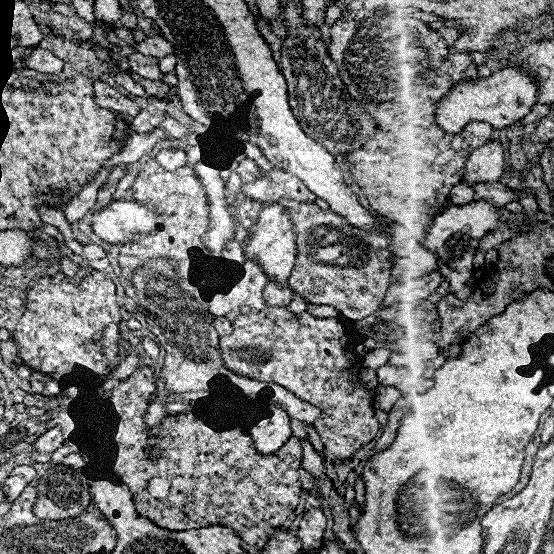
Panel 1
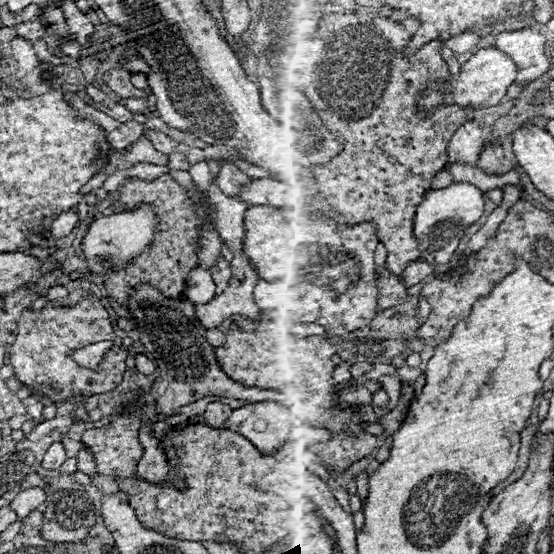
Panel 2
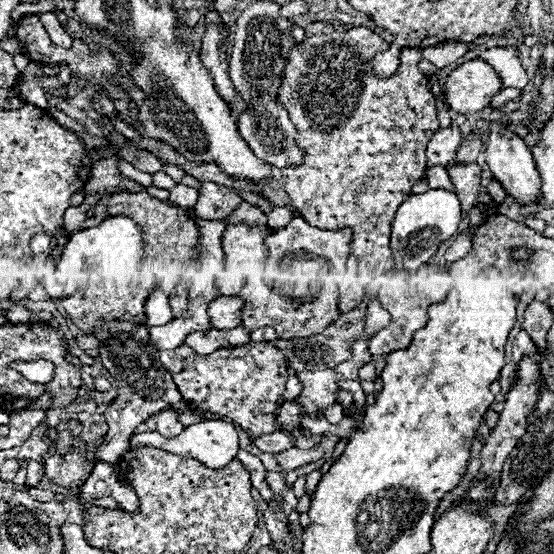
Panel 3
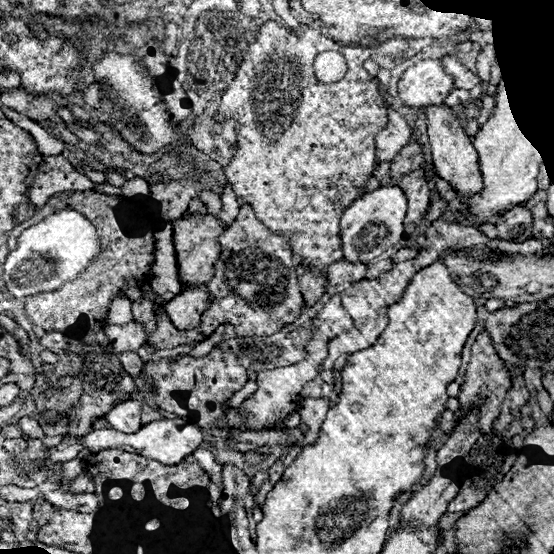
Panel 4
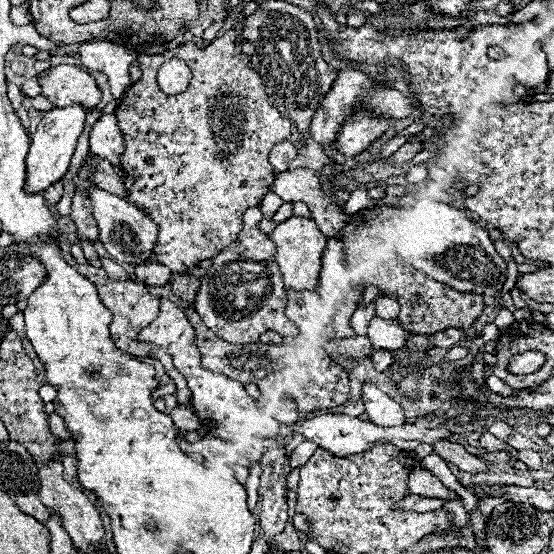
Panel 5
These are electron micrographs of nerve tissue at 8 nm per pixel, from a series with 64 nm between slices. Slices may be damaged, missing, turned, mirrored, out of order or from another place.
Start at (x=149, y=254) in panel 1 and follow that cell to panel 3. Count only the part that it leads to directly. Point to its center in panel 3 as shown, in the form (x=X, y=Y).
(x=173, y=244)

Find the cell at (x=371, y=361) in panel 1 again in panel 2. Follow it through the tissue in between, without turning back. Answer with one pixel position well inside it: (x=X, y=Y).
(x=379, y=370)

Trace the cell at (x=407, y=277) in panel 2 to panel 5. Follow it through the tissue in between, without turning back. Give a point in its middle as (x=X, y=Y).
(x=152, y=273)

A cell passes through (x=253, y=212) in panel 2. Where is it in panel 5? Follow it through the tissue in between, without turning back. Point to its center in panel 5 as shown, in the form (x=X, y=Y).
(x=299, y=245)

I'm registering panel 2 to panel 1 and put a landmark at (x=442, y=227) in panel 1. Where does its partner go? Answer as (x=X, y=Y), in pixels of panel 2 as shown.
(x=422, y=218)

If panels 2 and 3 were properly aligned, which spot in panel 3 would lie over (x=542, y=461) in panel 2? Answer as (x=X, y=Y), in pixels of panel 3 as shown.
(x=492, y=474)

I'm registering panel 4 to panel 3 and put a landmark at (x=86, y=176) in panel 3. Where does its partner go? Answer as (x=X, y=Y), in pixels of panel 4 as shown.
(x=32, y=173)

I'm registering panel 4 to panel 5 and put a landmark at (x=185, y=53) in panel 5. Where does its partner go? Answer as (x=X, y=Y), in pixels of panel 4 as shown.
(x=318, y=45)

